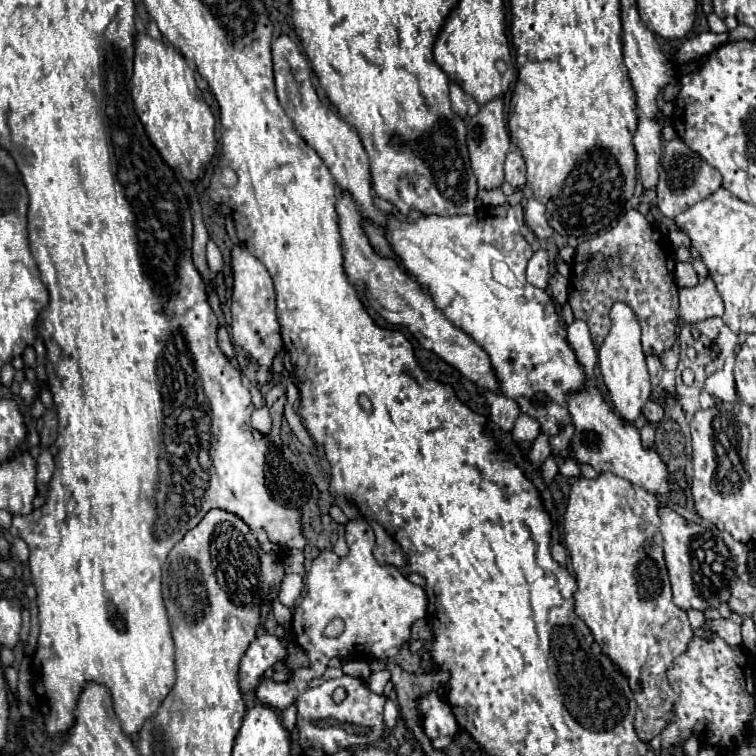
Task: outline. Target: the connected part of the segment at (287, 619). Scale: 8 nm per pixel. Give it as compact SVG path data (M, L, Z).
M274 599L274 601L272 601L272 613L274 613L276 621L278 621L284 629L288 629L288 627L290 627L290 623L292 623L292 611L290 611L288 607L284 607L278 599Z

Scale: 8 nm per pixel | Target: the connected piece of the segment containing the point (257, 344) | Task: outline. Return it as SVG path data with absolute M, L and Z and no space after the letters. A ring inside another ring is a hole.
M244 247L232 249L232 271L234 271L234 293L232 293L232 337L234 341L258 361L258 383L270 381L270 365L274 355L282 349L280 325L276 319L274 283L268 269Z

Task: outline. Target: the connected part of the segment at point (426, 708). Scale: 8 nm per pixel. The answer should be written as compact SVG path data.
M434 693L418 699L418 707L424 715L424 731L430 739L456 733L458 723L452 709L444 701L440 701Z

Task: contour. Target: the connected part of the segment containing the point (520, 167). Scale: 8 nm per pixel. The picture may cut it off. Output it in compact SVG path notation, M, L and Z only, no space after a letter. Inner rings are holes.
M508 153L506 155L506 163L504 163L504 175L506 181L516 189L516 187L524 187L526 183L526 165L522 155L516 153Z

